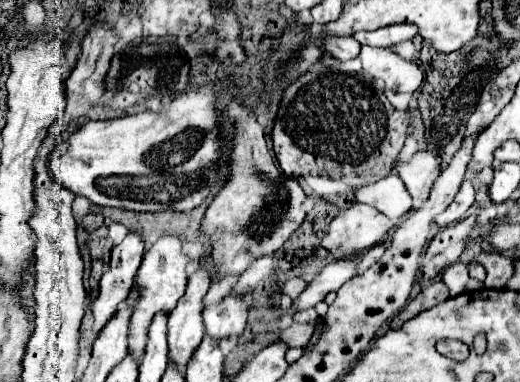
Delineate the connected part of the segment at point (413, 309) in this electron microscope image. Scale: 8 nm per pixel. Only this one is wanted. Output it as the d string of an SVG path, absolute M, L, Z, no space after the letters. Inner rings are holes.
M442 280L432 282L398 316L394 316L394 320L390 322L390 326L392 328L402 328L404 322L416 318L420 312L424 312L424 310L428 310L428 308L432 308L432 306L436 306L436 304L448 300L448 298L450 298L450 294L448 294L446 284Z

